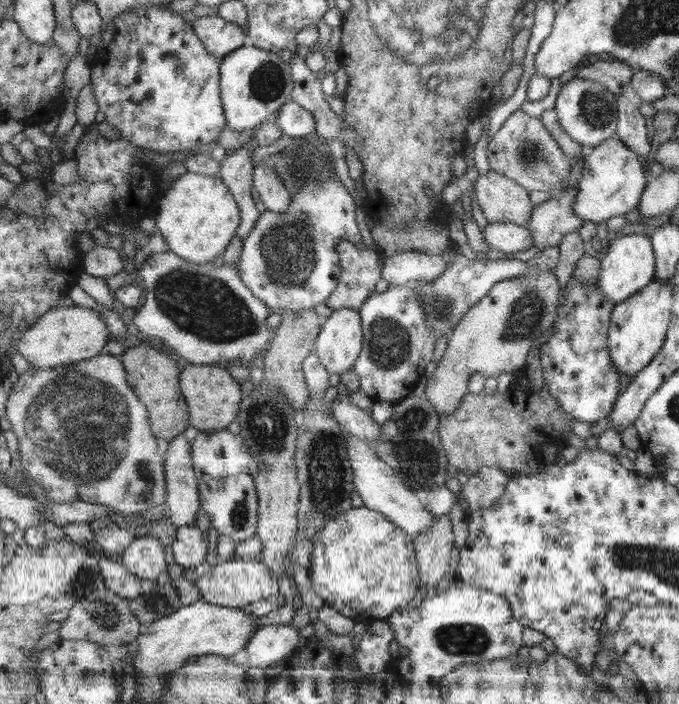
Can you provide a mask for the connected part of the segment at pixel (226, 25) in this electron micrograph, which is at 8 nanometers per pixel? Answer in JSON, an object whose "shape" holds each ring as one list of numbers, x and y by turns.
{"shape":[[218,14,197,17,192,26,195,26,196,34,208,47,209,53,219,60,243,47,248,36,247,27,229,22]]}

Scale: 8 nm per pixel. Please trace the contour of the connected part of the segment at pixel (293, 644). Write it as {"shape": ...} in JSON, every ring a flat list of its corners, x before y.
{"shape":[[271,624,252,635,246,650,247,668,267,669,279,660,289,660,297,652,299,632,290,624]]}

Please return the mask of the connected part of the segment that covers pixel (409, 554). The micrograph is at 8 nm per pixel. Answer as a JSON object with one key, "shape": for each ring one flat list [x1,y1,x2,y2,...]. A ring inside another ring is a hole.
{"shape":[[353,507,334,516,312,542,312,589,325,605,355,623,370,626,386,620,415,600,421,584,415,538,381,511]]}

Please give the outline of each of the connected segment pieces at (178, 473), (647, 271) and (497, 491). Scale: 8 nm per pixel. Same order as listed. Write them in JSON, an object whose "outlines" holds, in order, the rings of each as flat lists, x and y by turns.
{"outlines":[[[183,434,177,435,168,441,164,467,168,482,168,498,166,501,167,513,175,527,191,526,196,524,197,512,202,511,199,482,194,469,192,443,187,441]],[[639,234,611,235,607,241,606,255,600,260,598,287,613,304,625,301,654,279,654,254,649,237]],[[485,466,477,474,468,476,459,495,462,507,467,514,492,507,500,501,511,478,507,471,498,466]]]}

